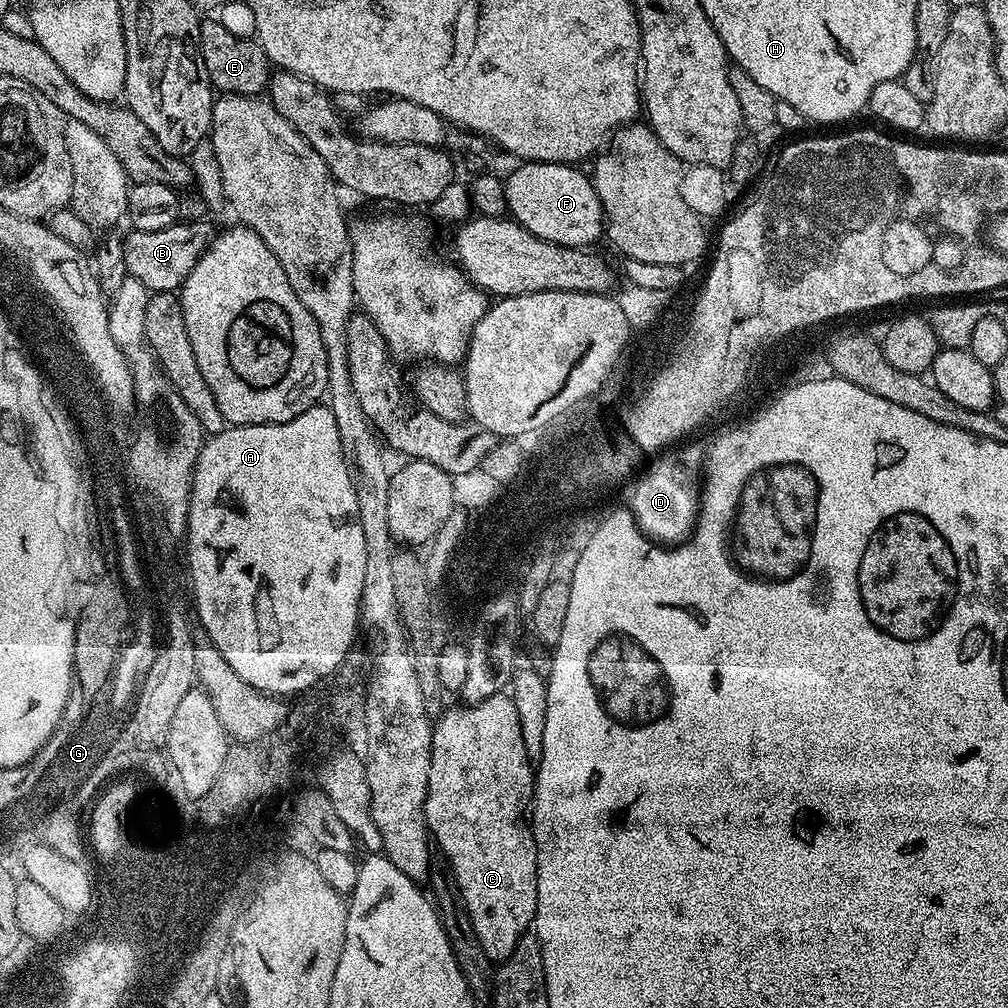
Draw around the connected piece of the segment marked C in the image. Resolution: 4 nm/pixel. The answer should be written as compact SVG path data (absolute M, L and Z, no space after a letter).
M499 692L490 698L486 698L486 702L459 707L442 713L440 721L437 719L432 726L432 753L430 754L428 793L424 803L424 821L428 823L428 830L435 847L437 844L444 851L444 856L448 859L449 866L452 867L450 876L454 881L458 899L474 926L474 934L478 938L478 942L482 942L482 950L486 950L489 960L502 962L512 953L514 946L518 946L520 937L533 927L536 918L536 899L538 898L536 843L532 837L532 825L526 819L526 813L529 811L534 791L534 765L526 754L526 742L522 742L522 728L518 722L518 712L514 710L511 695Z

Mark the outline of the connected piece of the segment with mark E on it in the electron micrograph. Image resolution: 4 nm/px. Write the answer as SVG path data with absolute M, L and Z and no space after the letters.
M201 19L198 24L198 55L204 59L206 79L212 83L217 93L230 96L260 96L268 87L270 79L270 61L264 53L264 47L255 39L243 40L235 36L220 20Z

